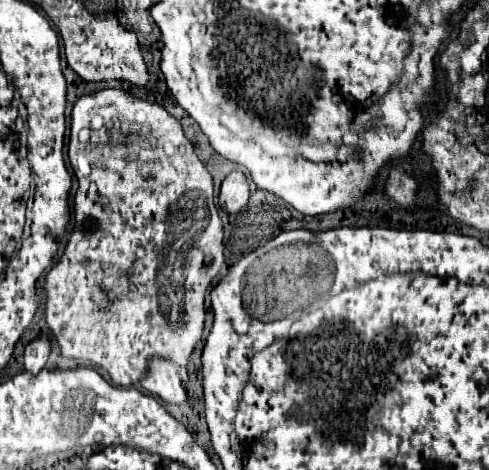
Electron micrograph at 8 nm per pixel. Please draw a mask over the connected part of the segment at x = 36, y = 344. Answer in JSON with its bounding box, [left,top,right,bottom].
[24,336,50,374]

